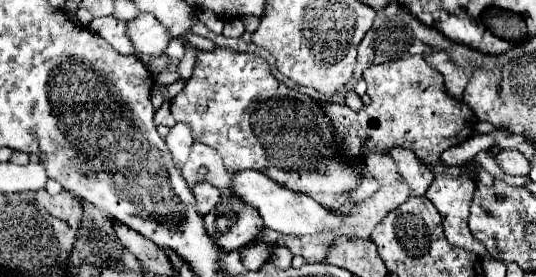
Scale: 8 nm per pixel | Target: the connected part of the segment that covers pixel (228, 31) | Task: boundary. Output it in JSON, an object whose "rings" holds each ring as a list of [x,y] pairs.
{"rings":[[[230,19],[224,25],[224,35],[226,37],[240,37],[244,33],[244,25],[240,19]]]}

